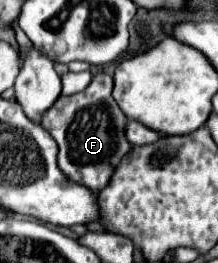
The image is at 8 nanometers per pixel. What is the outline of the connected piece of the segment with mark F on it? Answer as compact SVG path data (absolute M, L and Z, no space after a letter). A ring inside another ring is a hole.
M105 72L95 74L91 84L77 94L61 96L57 106L49 110L49 116L43 120L43 128L59 144L59 166L61 170L79 184L85 184L91 190L103 190L109 186L117 164L129 154L131 142L127 140L125 128L129 116L113 100L113 78Z

